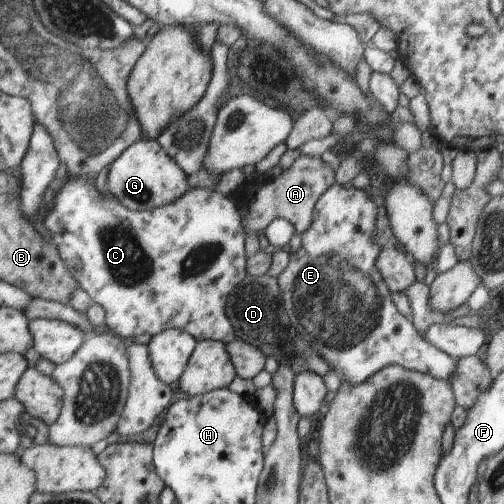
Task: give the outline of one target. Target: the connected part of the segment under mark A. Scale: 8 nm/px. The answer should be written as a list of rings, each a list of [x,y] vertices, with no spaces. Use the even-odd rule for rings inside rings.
[[[302,154],[277,178],[249,184],[249,188],[254,188],[253,193],[250,193],[249,188],[245,188],[239,198],[235,199],[240,200],[241,206],[248,209],[239,210],[239,214],[243,214],[243,226],[247,226],[247,235],[253,233],[259,236],[267,224],[271,224],[275,218],[285,219],[293,226],[295,234],[303,234],[313,222],[313,210],[319,198],[335,184],[335,170],[331,170],[320,157]],[[249,214],[255,214],[255,216],[249,216]]]

